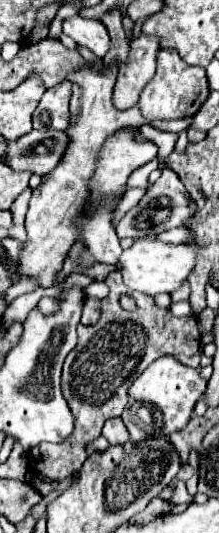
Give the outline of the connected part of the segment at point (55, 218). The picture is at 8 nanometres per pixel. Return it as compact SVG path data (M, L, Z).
M112 61L108 67L104 65L102 69L92 67L90 63L84 63L82 69L74 69L66 79L72 83L72 101L74 101L74 119L70 119L70 125L66 127L66 133L70 137L70 143L64 157L60 163L42 177L42 183L38 187L40 195L32 195L28 203L28 213L26 213L26 243L20 249L20 259L18 259L18 269L16 277L30 277L36 279L40 287L52 287L56 281L56 273L62 269L62 263L66 259L66 253L78 239L76 229L72 229L72 217L80 213L84 205L84 197L88 195L88 177L95 169L95 162L98 151L104 141L114 133L114 131L128 125L128 127L142 127L148 124L161 131L180 133L187 130L193 122L193 117L170 121L149 121L140 115L136 107L128 111L118 111L112 109L110 103L104 101L106 97L112 97L112 85L116 83L116 71L118 63Z

